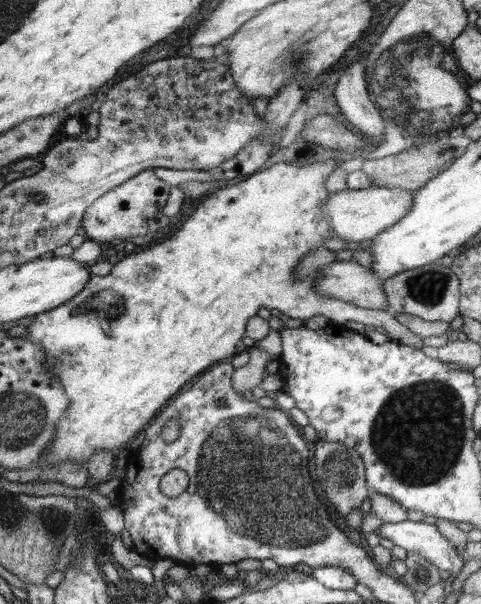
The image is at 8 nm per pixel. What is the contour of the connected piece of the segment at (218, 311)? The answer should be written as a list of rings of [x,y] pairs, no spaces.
[[[299,156],[299,160],[295,164],[278,162],[268,170],[255,172],[246,178],[240,178],[236,182],[232,182],[232,186],[222,186],[218,192],[208,195],[206,199],[196,206],[196,211],[176,230],[172,237],[168,237],[166,241],[162,241],[162,243],[158,243],[154,247],[139,248],[131,254],[120,255],[119,261],[112,266],[110,274],[92,276],[89,282],[85,284],[82,292],[68,303],[56,308],[54,311],[36,315],[36,318],[32,320],[32,324],[28,326],[26,341],[41,344],[41,351],[46,352],[45,366],[49,368],[50,373],[54,373],[54,377],[58,377],[58,381],[62,381],[62,385],[65,386],[65,396],[69,399],[68,411],[65,412],[64,418],[58,420],[57,438],[54,439],[50,450],[41,456],[40,465],[57,466],[57,464],[64,463],[66,460],[76,464],[85,464],[92,455],[97,454],[99,451],[120,450],[120,446],[124,442],[128,442],[130,438],[136,437],[136,434],[155,417],[154,414],[176,392],[180,392],[180,388],[190,378],[196,378],[198,372],[208,370],[208,366],[214,364],[210,360],[224,362],[224,358],[232,358],[236,354],[236,344],[244,338],[244,326],[249,324],[249,321],[254,316],[258,316],[258,311],[262,307],[268,310],[276,309],[282,315],[294,320],[306,321],[314,316],[324,316],[329,323],[335,325],[345,325],[348,321],[352,321],[370,327],[383,326],[386,328],[386,333],[391,340],[398,341],[402,345],[408,345],[414,349],[424,347],[422,338],[416,336],[406,326],[396,321],[395,314],[392,311],[386,314],[386,312],[380,310],[360,309],[357,305],[345,301],[332,297],[322,297],[322,294],[318,293],[317,290],[317,280],[325,266],[319,268],[315,273],[310,273],[306,279],[294,281],[294,277],[292,277],[292,272],[294,272],[294,268],[300,262],[302,256],[308,254],[313,248],[323,247],[323,240],[332,238],[334,235],[333,225],[329,221],[329,213],[325,212],[325,202],[329,199],[330,192],[324,187],[324,181],[328,178],[328,175],[334,169],[340,167],[334,162],[337,161],[329,159],[326,163],[318,163],[310,158]]]

